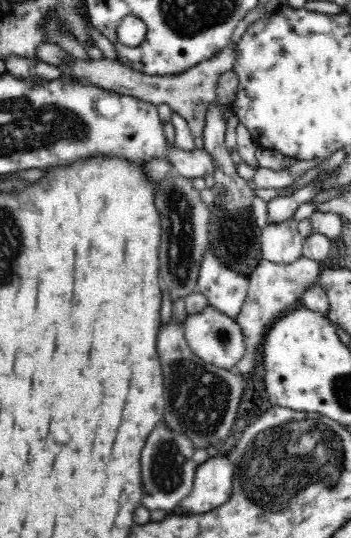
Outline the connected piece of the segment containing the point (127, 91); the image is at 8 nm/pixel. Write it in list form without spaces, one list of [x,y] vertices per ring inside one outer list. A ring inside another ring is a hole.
[[[229,44],[216,54],[213,58],[204,60],[191,68],[187,68],[181,74],[166,74],[159,76],[155,74],[143,74],[130,66],[125,66],[123,63],[103,57],[102,59],[83,61],[75,59],[72,65],[61,65],[60,69],[68,76],[74,76],[79,80],[88,80],[91,85],[98,86],[105,90],[113,90],[119,94],[134,96],[138,100],[153,105],[167,104],[171,110],[182,115],[194,137],[195,149],[203,150],[205,142],[203,141],[203,130],[206,122],[206,111],[208,105],[214,101],[218,101],[215,93],[217,86],[217,76],[221,72],[233,69],[235,64],[235,50],[229,47]]]

